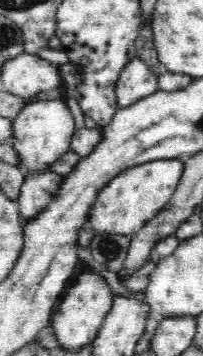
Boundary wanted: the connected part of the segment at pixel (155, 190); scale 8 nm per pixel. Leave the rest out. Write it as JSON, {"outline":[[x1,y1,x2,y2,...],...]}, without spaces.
{"outline":[[173,159,151,161,118,173,93,202,88,222,90,233,123,233,130,238,163,209,172,198,184,172,184,163]]}

